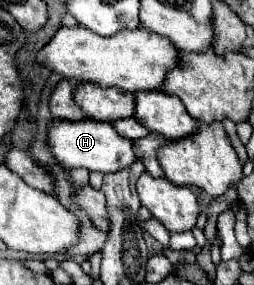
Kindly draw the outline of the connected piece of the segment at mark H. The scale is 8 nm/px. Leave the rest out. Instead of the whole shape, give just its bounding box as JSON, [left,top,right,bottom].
[48,120,138,174]

